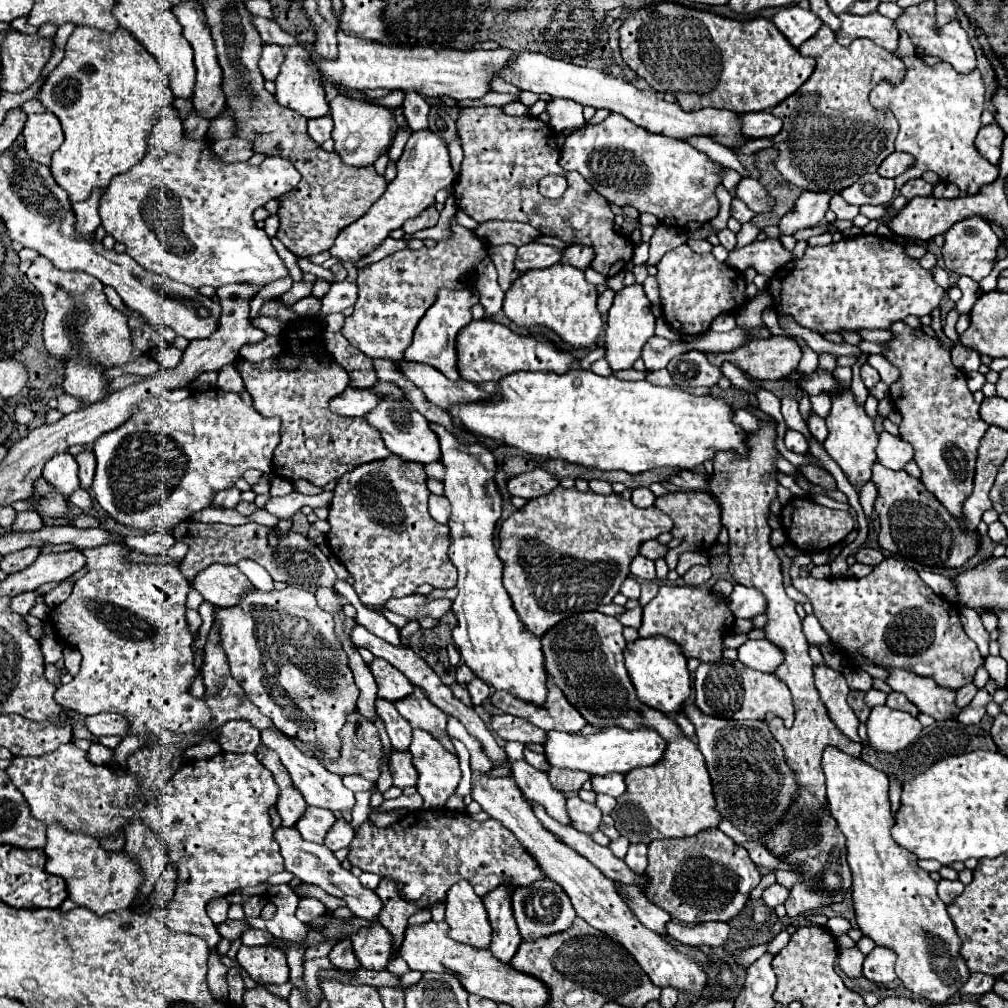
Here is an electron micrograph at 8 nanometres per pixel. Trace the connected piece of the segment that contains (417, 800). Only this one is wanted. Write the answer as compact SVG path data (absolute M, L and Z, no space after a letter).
M416 792L413 795L401 795L399 798L384 800L378 807L381 811L389 811L396 808L407 808L410 811L420 810L423 807L423 799L421 795Z

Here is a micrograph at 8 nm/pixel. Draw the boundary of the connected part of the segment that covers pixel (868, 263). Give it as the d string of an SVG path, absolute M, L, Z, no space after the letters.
M859 234L857 238L843 238L841 242L831 242L831 244L827 244L827 246L807 246L807 250L805 250L805 254L803 254L801 260L791 260L791 262L785 264L779 272L775 272L775 276L767 282L767 292L769 292L769 296L771 296L771 300L773 300L773 310L775 310L779 316L791 316L793 322L797 322L797 324L803 326L803 328L809 328L809 330L819 332L819 334L839 332L839 330L859 330L859 334L863 336L863 340L877 342L877 344L893 340L891 330L887 330L893 322L903 320L905 316L917 316L917 318L921 318L921 316L925 316L925 314L931 314L931 310L941 302L941 298L943 298L943 294L945 294L945 290L933 282L931 272L929 272L929 270L923 270L923 268L919 266L919 260L909 258L909 256L903 252L903 248L899 248L899 244L895 244L895 242L889 240L889 238L881 238L881 236L877 236L877 234Z

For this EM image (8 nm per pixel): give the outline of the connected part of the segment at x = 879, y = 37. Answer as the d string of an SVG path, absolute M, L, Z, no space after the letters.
M847 12L839 14L841 28L835 32L837 42L841 46L849 46L857 38L869 38L875 44L883 46L889 52L897 52L899 48L899 30L895 22L881 16L879 12L871 12L867 16L853 16Z

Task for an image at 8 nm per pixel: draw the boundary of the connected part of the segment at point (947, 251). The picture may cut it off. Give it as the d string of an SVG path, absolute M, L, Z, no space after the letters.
M967 218L959 224L955 224L947 234L945 234L945 246L941 248L943 262L947 270L953 270L961 276L969 276L975 282L981 282L985 276L991 274L995 262L997 262L997 248L1001 246L1001 240L997 234L991 230L989 222L983 218Z

